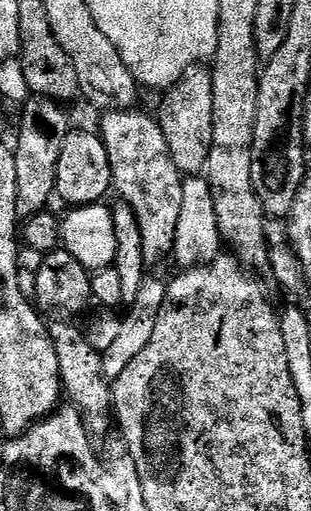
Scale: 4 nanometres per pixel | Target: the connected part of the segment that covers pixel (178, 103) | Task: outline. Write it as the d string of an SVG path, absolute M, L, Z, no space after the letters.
M197 66L189 69L183 78L163 93L164 101L160 104L158 119L162 126L162 134L166 134L166 144L170 146L170 156L174 158L174 166L185 176L203 173L208 167L210 150L214 142L214 90L212 89L212 73L207 67Z

